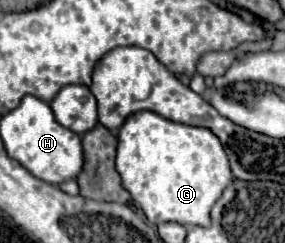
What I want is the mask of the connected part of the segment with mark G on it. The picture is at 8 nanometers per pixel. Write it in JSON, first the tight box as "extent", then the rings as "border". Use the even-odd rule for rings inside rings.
{"extent":[116,111,232,227],"border":[[[138,111],[126,119],[126,123],[118,131],[118,155],[116,169],[122,177],[124,189],[132,195],[132,199],[142,207],[148,221],[152,225],[160,225],[166,221],[180,223],[184,227],[190,225],[210,225],[210,209],[220,199],[222,191],[232,183],[232,171],[226,157],[226,151],[220,139],[206,127],[192,127],[184,123],[176,123],[164,119],[152,111]]]}

